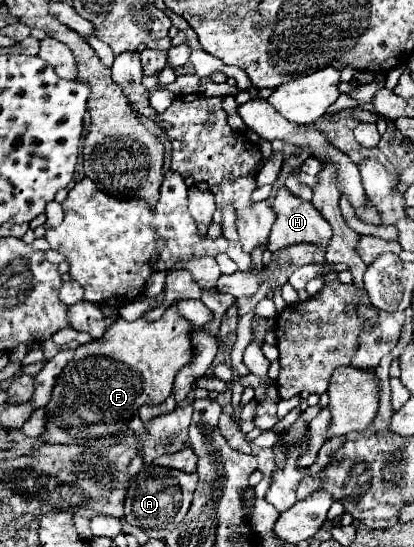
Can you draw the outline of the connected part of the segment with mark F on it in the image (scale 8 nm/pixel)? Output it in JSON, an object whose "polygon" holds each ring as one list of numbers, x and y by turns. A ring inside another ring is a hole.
{"polygon":[[177,302,165,308,163,316,159,320,145,320,137,318,133,322,127,322,119,318,113,322,105,336,101,340,93,340,89,344,83,344,75,350,73,360,65,366,63,374,59,376,53,396,47,404,49,416,47,416,47,430,43,438,51,444,79,444,79,446,97,446,97,448,109,448,119,444,123,438,123,428,129,424,131,416,143,406,143,404,161,404,171,392,173,392,173,380,177,372,189,364,193,358,193,342,191,342,191,322,183,318,177,312]]}

